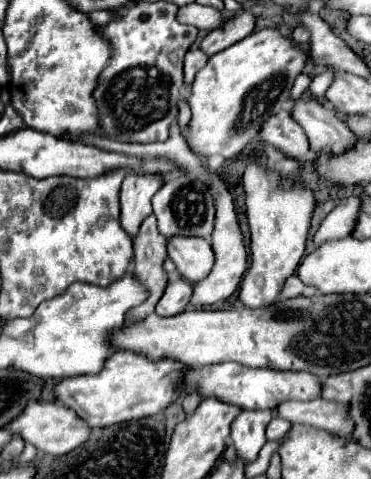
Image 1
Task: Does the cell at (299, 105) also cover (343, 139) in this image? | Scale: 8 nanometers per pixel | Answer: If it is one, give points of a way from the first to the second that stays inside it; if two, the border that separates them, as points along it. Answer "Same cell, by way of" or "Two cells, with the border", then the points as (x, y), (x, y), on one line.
Same cell, by way of (307, 117), (326, 127), (342, 140)

